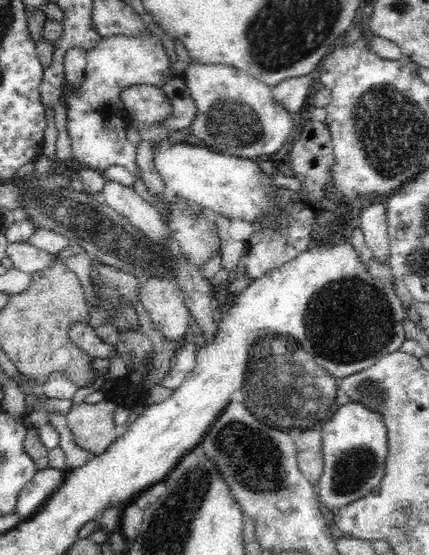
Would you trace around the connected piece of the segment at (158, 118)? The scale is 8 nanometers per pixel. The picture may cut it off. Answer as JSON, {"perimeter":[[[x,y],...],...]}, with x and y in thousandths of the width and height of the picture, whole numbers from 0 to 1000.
{"perimeter":[[[312,151],[280,168],[289,202],[322,223],[359,225],[399,211],[396,182],[373,157]]]}

